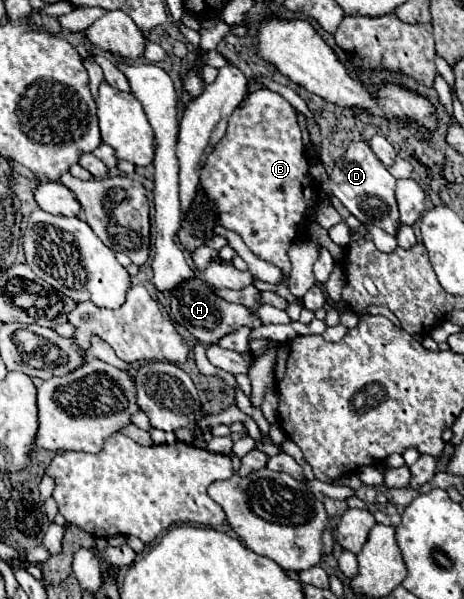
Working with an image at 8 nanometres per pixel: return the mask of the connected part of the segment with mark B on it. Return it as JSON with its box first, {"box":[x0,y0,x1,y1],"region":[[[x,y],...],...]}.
{"box":[201,91,319,275],"region":[[[253,91],[233,111],[229,131],[201,169],[201,187],[217,207],[219,225],[239,233],[257,257],[289,275],[287,249],[307,223],[305,211],[317,207],[319,197],[317,183],[309,175],[297,111],[279,93]]]}

